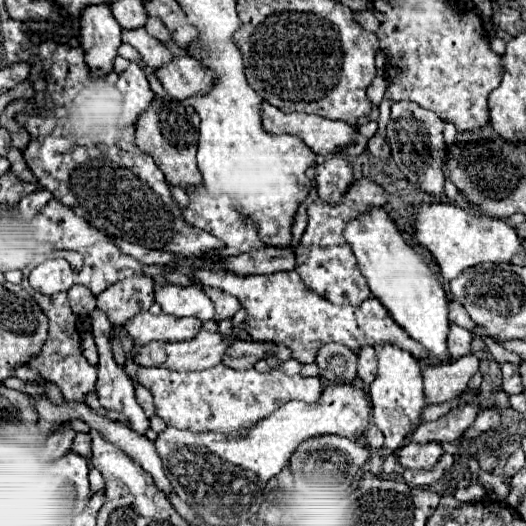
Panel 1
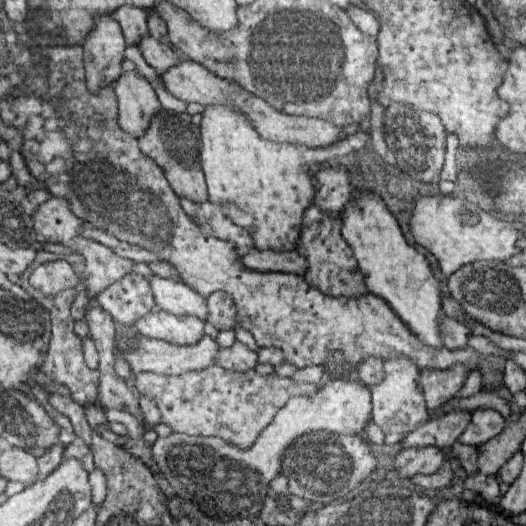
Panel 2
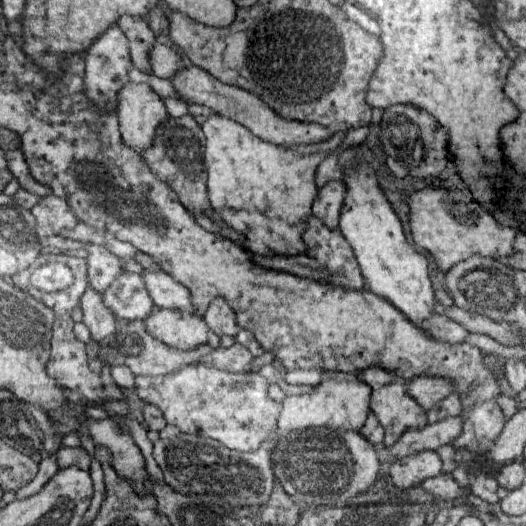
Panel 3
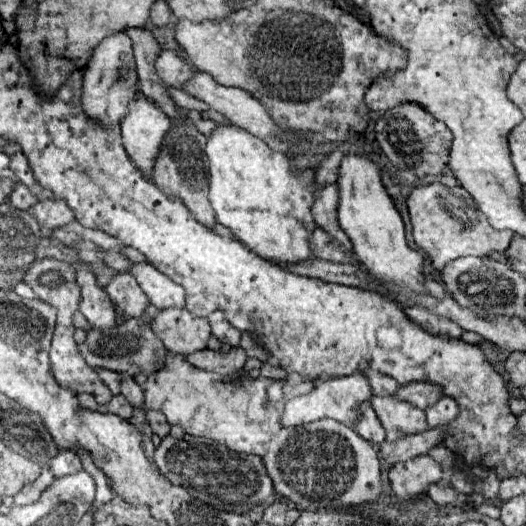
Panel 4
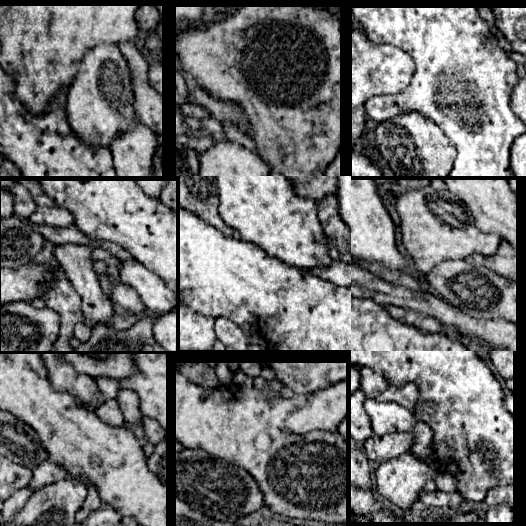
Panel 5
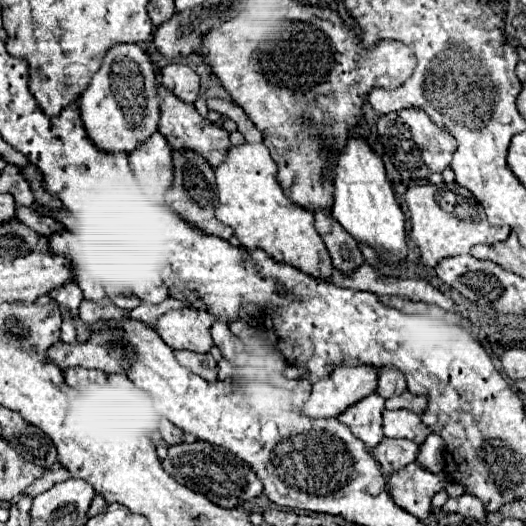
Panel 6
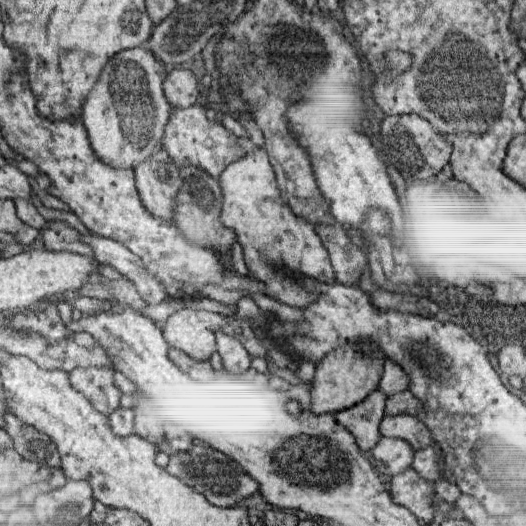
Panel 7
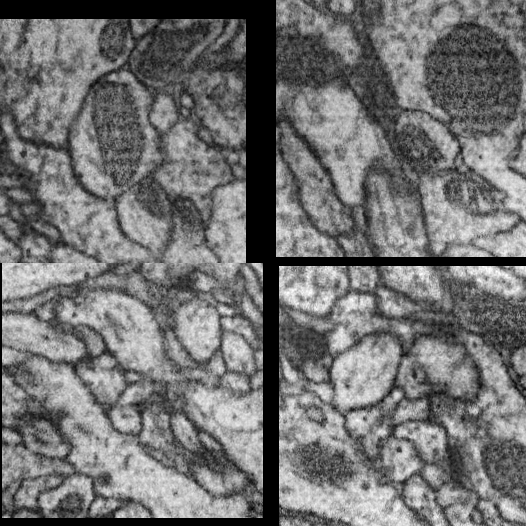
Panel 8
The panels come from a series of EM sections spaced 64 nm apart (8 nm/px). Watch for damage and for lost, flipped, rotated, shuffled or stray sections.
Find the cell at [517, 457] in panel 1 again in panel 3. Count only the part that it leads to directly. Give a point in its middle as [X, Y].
[511, 476]

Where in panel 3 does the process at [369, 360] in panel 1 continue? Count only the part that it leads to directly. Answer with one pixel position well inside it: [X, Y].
[375, 376]

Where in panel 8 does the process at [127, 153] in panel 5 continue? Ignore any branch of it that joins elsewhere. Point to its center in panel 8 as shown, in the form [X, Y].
[144, 213]

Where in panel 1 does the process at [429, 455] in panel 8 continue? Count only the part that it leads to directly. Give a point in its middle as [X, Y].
[397, 395]

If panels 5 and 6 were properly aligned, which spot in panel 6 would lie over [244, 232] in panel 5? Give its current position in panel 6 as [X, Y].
[240, 233]

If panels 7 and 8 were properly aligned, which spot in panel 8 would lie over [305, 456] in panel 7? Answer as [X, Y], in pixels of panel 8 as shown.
[320, 458]

